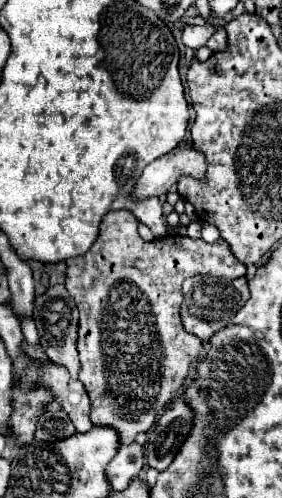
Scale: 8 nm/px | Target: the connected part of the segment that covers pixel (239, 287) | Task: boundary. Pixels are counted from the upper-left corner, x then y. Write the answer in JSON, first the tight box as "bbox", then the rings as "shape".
{"bbox":[180,276,250,342],"shape":[[[192,276],[188,280],[184,280],[182,284],[182,308],[180,308],[180,316],[182,316],[182,326],[186,332],[198,336],[202,342],[210,340],[210,336],[214,332],[218,332],[220,328],[224,328],[226,324],[230,324],[230,318],[248,302],[250,298],[250,290],[248,290],[248,282],[246,278],[236,278],[236,280],[226,280],[226,278],[214,278],[214,276]]]}

